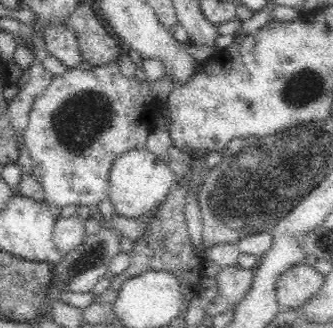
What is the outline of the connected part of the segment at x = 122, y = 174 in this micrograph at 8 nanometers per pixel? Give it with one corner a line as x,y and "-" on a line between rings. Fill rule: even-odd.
133,149
115,159
109,177
109,199
117,216
123,216
129,220
141,218
144,214
151,214
154,209
158,208
174,187
175,182
175,174
169,171
162,157
147,149

